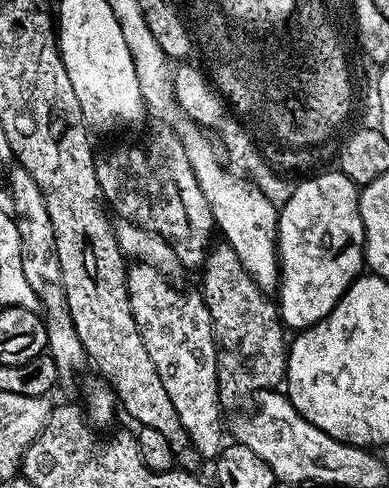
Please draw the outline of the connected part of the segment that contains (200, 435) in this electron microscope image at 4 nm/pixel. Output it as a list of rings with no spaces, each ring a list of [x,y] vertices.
[[[136,262],[127,267],[128,294],[132,297],[132,315],[140,329],[142,340],[146,344],[146,352],[150,352],[150,360],[154,360],[154,368],[158,368],[158,376],[162,376],[162,385],[166,388],[166,396],[174,404],[180,417],[180,423],[188,431],[192,446],[201,459],[215,459],[222,449],[220,442],[220,387],[216,381],[216,334],[212,330],[212,317],[204,302],[203,293],[183,294],[175,290],[167,282],[165,275],[147,262]]]

